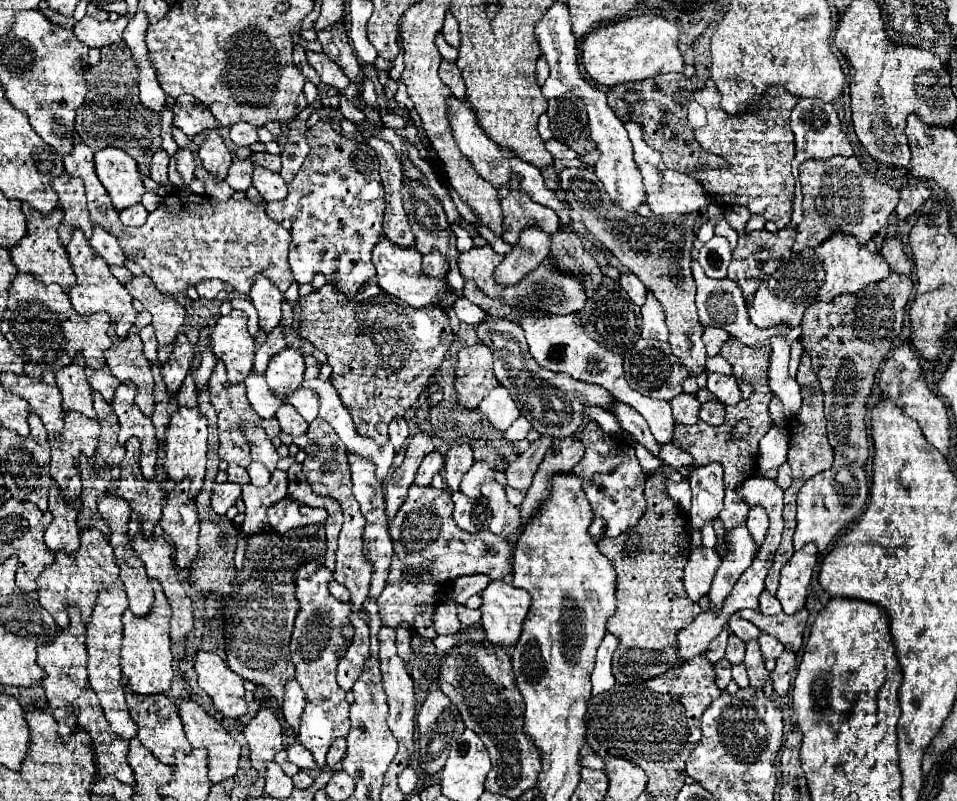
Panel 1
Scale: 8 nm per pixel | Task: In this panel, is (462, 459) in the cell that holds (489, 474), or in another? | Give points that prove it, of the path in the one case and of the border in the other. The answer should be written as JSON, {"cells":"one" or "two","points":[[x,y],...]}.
{"cells":"two","points":[[460,490],[460,482],[462,476],[472,467],[474,460]]}

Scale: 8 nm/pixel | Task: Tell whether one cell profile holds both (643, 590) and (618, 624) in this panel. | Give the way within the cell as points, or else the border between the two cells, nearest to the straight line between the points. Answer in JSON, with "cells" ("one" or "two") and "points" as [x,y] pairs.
{"cells":"one","points":[[638,611]]}

